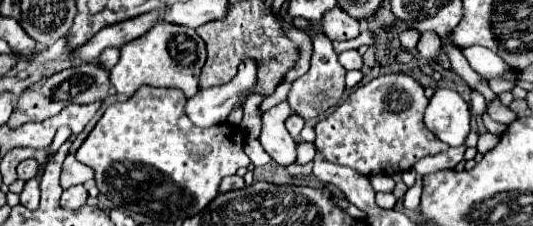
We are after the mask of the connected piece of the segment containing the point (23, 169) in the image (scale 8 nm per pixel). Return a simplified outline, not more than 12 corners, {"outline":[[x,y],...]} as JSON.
{"outline":[[35,159],[21,161],[17,173],[21,181],[29,181],[37,175]]}

